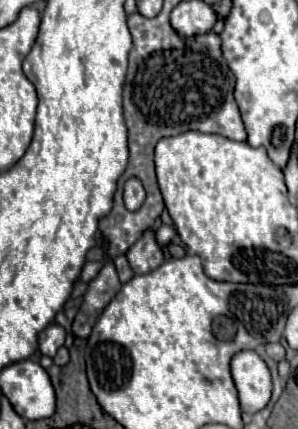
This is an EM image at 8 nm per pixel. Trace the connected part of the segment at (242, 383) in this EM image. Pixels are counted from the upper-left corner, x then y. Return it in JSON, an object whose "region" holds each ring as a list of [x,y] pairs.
{"region":[[[244,350],[232,358],[230,368],[234,384],[238,388],[242,412],[260,412],[268,404],[272,394],[272,380],[264,360],[256,352]]]}

